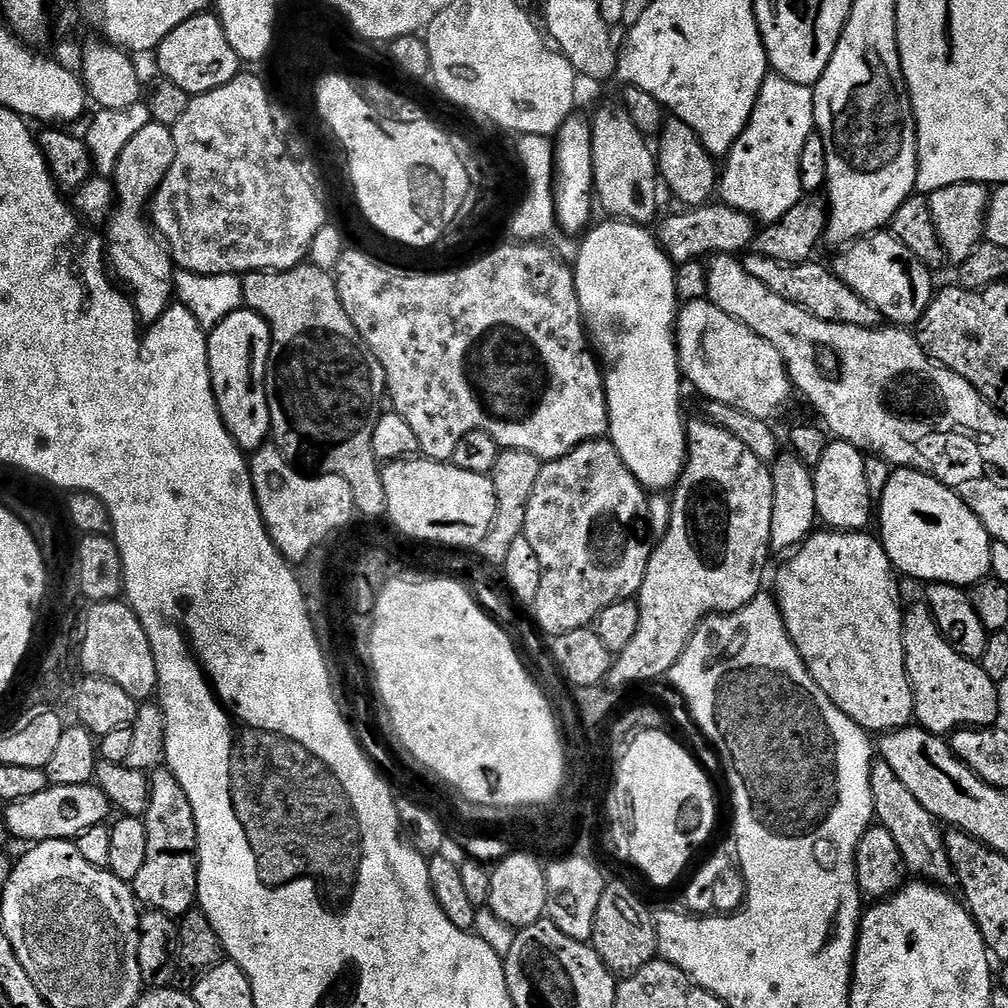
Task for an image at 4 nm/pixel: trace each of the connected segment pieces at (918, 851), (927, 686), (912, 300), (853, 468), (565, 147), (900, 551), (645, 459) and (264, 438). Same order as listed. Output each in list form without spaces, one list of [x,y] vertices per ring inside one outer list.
[[[877,759],[872,765],[870,794],[874,798],[875,819],[879,827],[890,830],[909,873],[923,883],[934,884],[943,890],[955,885],[956,871],[948,857],[948,847],[944,844],[945,835],[942,833],[941,825],[936,817],[930,814],[930,810],[926,810],[926,806],[922,806],[922,802],[918,802],[918,798],[914,798],[910,790],[906,790],[898,774],[894,774],[894,770],[890,770],[890,766],[886,766],[884,760]]]
[[[920,602],[905,611],[904,661],[916,703],[914,720],[919,727],[936,736],[947,737],[962,728],[990,728],[999,721],[996,720],[1000,716],[1000,692],[996,689],[999,688],[997,681],[992,680],[990,674],[986,674],[986,670],[982,670],[977,661],[962,658],[962,654],[958,654],[949,646],[946,638],[942,638],[927,603]]]
[[[881,230],[855,244],[847,245],[834,263],[840,281],[854,294],[868,300],[885,321],[896,326],[916,326],[932,304],[934,287],[929,265],[922,263],[891,231]]]
[[[833,439],[828,445],[822,462],[812,473],[816,515],[829,529],[837,532],[859,532],[867,529],[868,519],[874,516],[874,501],[866,490],[865,453],[845,440]]]
[[[573,114],[554,137],[556,170],[552,186],[552,197],[556,203],[556,221],[560,229],[569,234],[583,233],[593,223],[592,204],[594,208],[594,162],[592,161],[592,126],[587,119]]]
[[[896,468],[893,471],[890,482],[886,484],[886,494],[878,502],[878,520],[880,516],[880,532],[878,539],[883,544],[886,554],[890,558],[893,568],[901,577],[909,576],[912,580],[924,580],[928,584],[956,584],[962,589],[969,589],[980,580],[989,579],[992,567],[990,566],[990,546],[993,539],[982,526],[982,522],[970,510],[968,500],[961,496],[959,492],[954,492],[946,487],[942,482],[938,482],[933,476],[928,476],[925,472],[917,472],[914,468]]]
[[[615,218],[605,219],[605,224],[597,223],[587,229],[586,235],[579,241],[580,253],[574,261],[576,274],[576,293],[580,303],[580,312],[584,315],[584,327],[588,333],[588,339],[599,363],[602,365],[604,374],[604,393],[608,403],[608,430],[607,435],[616,447],[616,452],[622,458],[626,470],[636,481],[649,493],[664,494],[675,489],[676,483],[688,459],[688,434],[686,431],[686,416],[680,413],[680,384],[682,385],[682,373],[680,370],[680,359],[676,349],[676,318],[678,315],[678,301],[674,290],[674,278],[676,270],[670,257],[660,249],[660,241],[647,227],[630,224],[627,220]]]
[[[241,310],[211,329],[207,338],[208,369],[222,422],[241,452],[257,452],[269,443],[272,434],[270,406],[266,398],[266,370],[272,345],[270,326],[258,313]]]

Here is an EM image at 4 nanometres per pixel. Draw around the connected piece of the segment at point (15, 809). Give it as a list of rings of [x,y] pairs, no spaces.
[[[95,783],[91,784],[83,784],[82,786],[58,786],[57,784],[49,786],[46,790],[42,790],[42,794],[33,794],[31,798],[22,798],[18,802],[14,802],[13,804],[7,805],[3,809],[4,812],[4,824],[8,827],[8,832],[12,836],[17,836],[20,840],[28,840],[27,842],[31,842],[32,844],[41,844],[42,842],[46,842],[47,840],[71,840],[75,841],[76,837],[80,836],[86,830],[90,830],[94,826],[98,826],[99,824],[105,823],[109,818],[108,815],[113,815],[114,809],[112,804],[106,798],[106,794],[102,794],[102,790],[97,788]]]

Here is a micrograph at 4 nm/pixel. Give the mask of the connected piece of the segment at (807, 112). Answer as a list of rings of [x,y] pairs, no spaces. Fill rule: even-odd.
[[[768,75],[746,130],[742,130],[723,161],[719,199],[761,225],[777,224],[805,195],[798,178],[798,161],[802,159],[802,146],[806,146],[806,138],[814,134],[815,127],[812,88],[790,82],[784,76]]]

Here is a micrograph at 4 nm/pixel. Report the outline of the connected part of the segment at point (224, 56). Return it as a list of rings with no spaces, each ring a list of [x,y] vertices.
[[[211,11],[201,12],[199,16],[182,22],[182,26],[174,26],[174,30],[170,30],[170,34],[166,34],[166,38],[157,46],[154,59],[160,67],[159,75],[174,82],[174,86],[182,86],[189,97],[218,90],[218,86],[226,86],[226,82],[242,72],[242,62],[234,46],[230,46],[230,38],[226,38],[226,30],[219,16]]]

